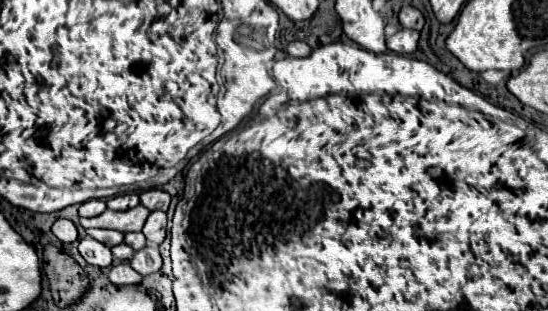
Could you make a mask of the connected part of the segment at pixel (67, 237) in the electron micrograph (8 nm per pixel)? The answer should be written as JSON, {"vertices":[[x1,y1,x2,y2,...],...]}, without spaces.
{"vertices":[[58,219,52,225,52,233,62,241,62,243,74,243,78,239,78,231,76,225,70,219]]}

